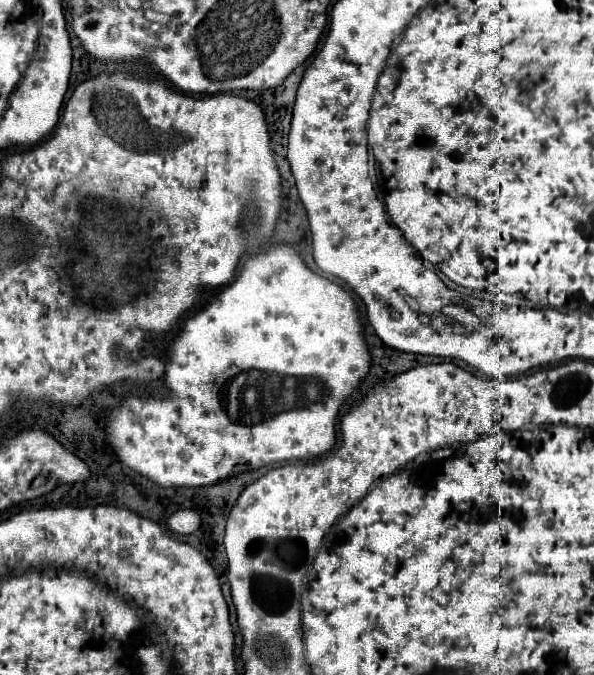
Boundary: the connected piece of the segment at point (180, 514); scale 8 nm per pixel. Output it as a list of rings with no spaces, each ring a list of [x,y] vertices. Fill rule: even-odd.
[[[183,509],[183,511],[177,511],[173,513],[169,519],[167,519],[167,527],[173,531],[173,533],[179,533],[179,535],[189,535],[189,533],[195,533],[201,525],[201,519],[195,511],[189,511],[189,509]]]

